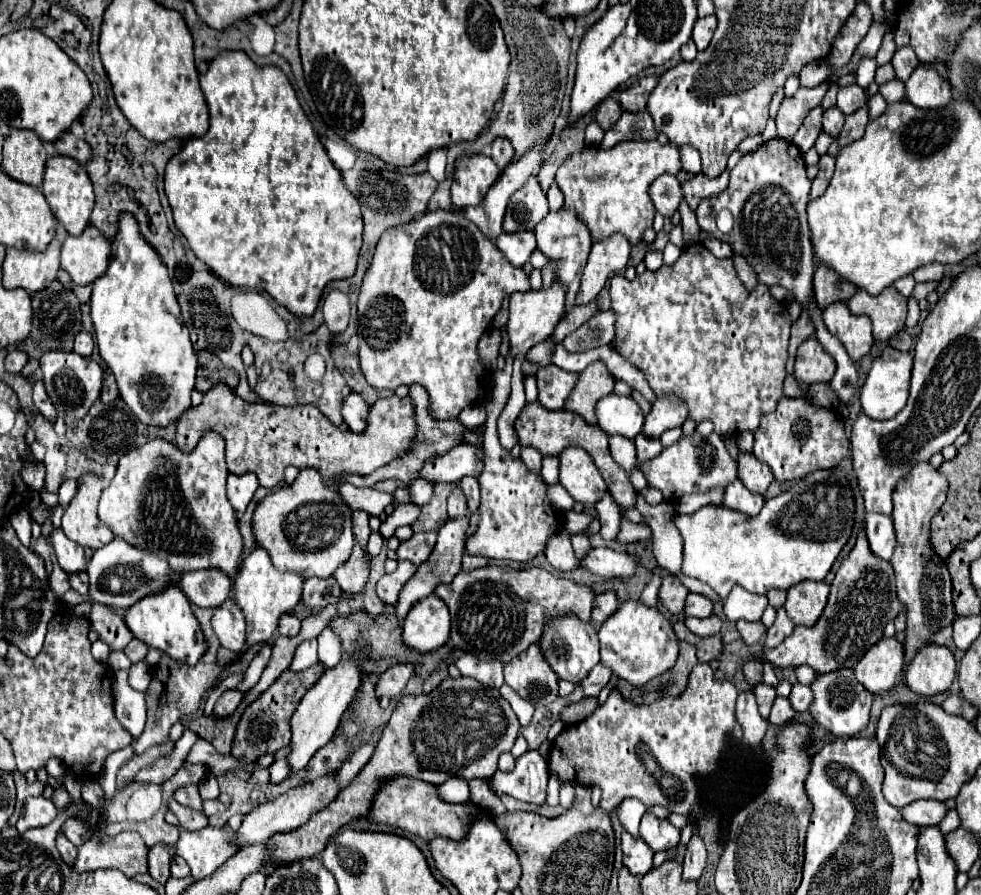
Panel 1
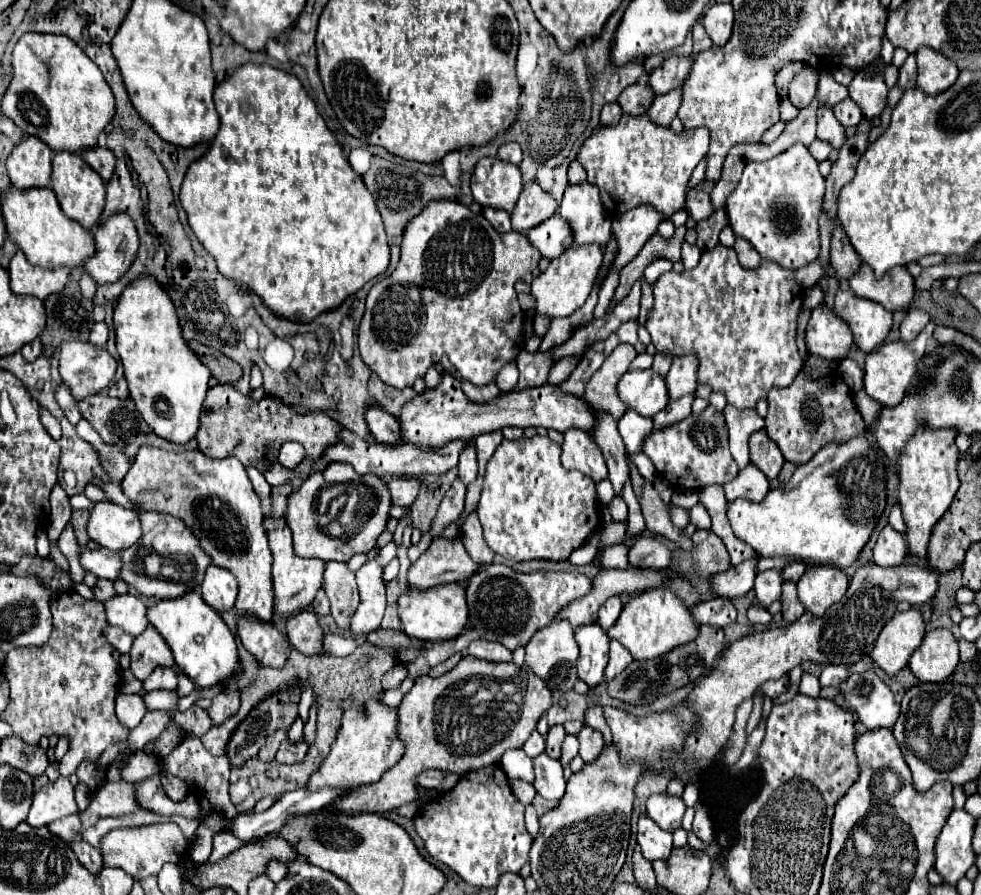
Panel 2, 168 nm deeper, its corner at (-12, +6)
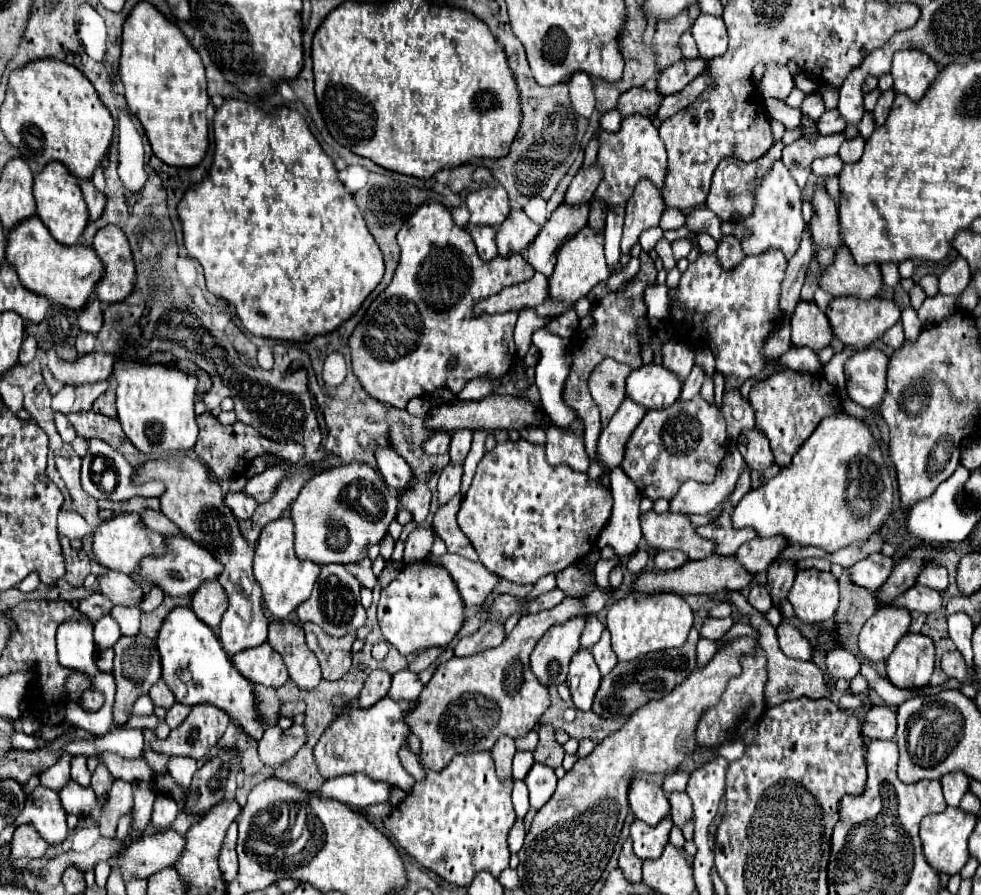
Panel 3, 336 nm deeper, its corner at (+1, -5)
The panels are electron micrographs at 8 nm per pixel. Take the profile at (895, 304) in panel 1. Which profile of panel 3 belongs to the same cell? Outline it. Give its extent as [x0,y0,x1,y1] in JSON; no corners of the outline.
[820,247,884,299]

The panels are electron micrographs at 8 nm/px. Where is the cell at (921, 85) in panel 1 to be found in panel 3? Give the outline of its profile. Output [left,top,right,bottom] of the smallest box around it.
[892,51,938,101]

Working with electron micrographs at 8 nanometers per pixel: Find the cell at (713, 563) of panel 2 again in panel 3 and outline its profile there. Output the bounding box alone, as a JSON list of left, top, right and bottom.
[696,511,756,557]

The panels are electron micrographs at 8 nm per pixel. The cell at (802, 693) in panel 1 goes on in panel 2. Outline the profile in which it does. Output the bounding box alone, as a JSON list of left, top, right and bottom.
[819,664,849,686]

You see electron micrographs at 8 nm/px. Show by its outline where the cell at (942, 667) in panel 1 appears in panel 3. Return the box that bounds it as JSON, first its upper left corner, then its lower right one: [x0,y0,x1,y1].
[886,633,934,689]

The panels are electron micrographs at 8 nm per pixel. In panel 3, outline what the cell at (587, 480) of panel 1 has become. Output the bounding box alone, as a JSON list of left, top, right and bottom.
[546,419,590,473]

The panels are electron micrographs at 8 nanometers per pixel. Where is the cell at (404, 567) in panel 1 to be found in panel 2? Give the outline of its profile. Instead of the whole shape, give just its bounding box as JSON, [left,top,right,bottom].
[409,538,481,590]

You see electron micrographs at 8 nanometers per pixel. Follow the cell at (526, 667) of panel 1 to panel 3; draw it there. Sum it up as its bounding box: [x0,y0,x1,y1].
[530,619,584,687]

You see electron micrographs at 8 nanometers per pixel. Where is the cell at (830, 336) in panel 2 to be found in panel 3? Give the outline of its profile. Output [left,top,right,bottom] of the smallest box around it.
[792,301,832,353]

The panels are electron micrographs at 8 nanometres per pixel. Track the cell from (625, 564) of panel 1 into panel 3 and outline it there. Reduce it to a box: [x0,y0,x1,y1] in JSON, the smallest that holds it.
[654,551,686,571]

